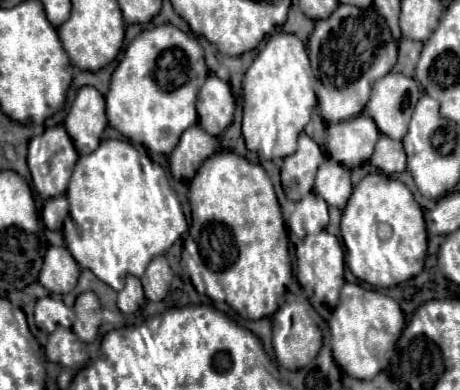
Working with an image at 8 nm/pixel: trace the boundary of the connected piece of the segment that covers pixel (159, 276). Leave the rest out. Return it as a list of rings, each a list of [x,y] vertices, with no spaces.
[[[158,255],[150,261],[142,275],[142,287],[148,301],[162,301],[168,295],[172,275],[174,273],[164,255]]]

